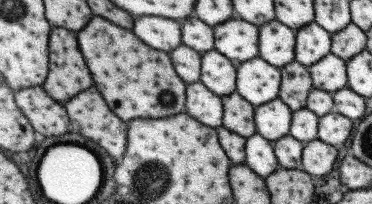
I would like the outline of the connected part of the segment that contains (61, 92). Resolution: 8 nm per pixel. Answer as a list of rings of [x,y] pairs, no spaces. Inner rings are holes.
[[[51,26],[48,37],[48,77],[44,91],[54,101],[66,101],[92,85],[86,65],[76,47],[76,35],[68,29]]]

